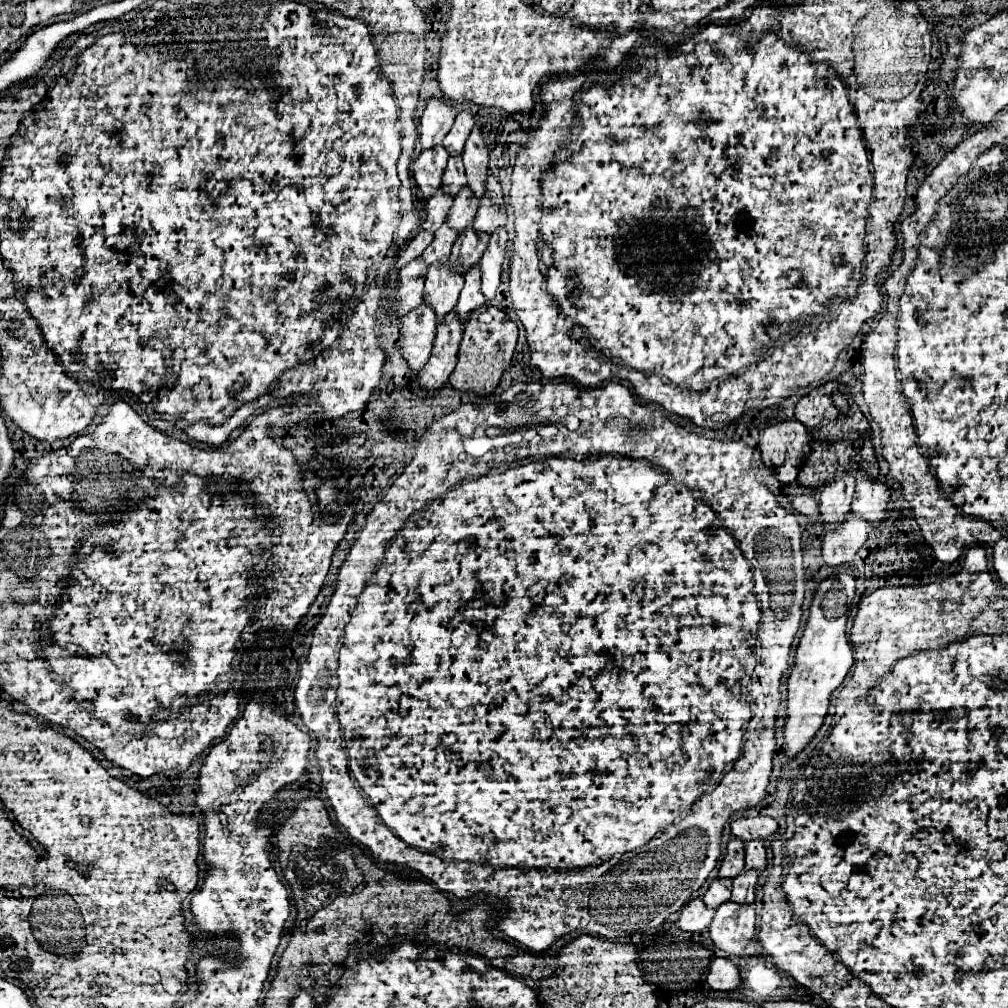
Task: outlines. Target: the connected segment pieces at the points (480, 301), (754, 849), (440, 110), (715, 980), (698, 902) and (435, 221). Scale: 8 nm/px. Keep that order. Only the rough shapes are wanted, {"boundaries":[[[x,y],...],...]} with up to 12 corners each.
{"boundaries":[[[480,265],[464,275],[456,313],[468,321],[468,313],[484,305],[480,291]],[[762,839],[746,843],[746,869],[766,867]],[[430,97],[420,119],[422,149],[442,145],[456,109]],[[716,957],[706,981],[710,989],[732,991],[740,985],[738,967]],[[696,897],[682,911],[682,931],[708,929],[716,909]],[[444,185],[426,203],[420,227],[434,233],[446,221],[452,197]]]}

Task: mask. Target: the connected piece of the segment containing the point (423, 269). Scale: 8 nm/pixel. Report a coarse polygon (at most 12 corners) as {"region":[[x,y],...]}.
{"region":[[422,257],[400,269],[394,313],[422,305],[428,265]]}

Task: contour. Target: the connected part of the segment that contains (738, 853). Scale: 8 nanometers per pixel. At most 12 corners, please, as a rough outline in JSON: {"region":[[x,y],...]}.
{"region":[[732,837],[718,877],[736,877],[744,869],[744,841]]}

